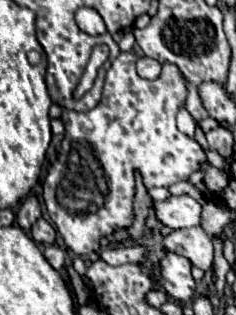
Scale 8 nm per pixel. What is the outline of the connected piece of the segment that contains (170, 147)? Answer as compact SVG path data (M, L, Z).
M122 52L106 72L102 100L88 112L62 110L62 122L66 128L62 150L58 160L48 170L44 180L44 204L52 224L62 236L64 244L78 256L92 256L98 250L98 240L110 236L110 228L126 228L132 224L132 200L134 200L134 170L142 174L144 186L170 186L198 170L198 164L206 160L202 146L176 128L176 112L186 100L186 82L176 66L164 64L158 80L144 80L136 72L136 54Z

